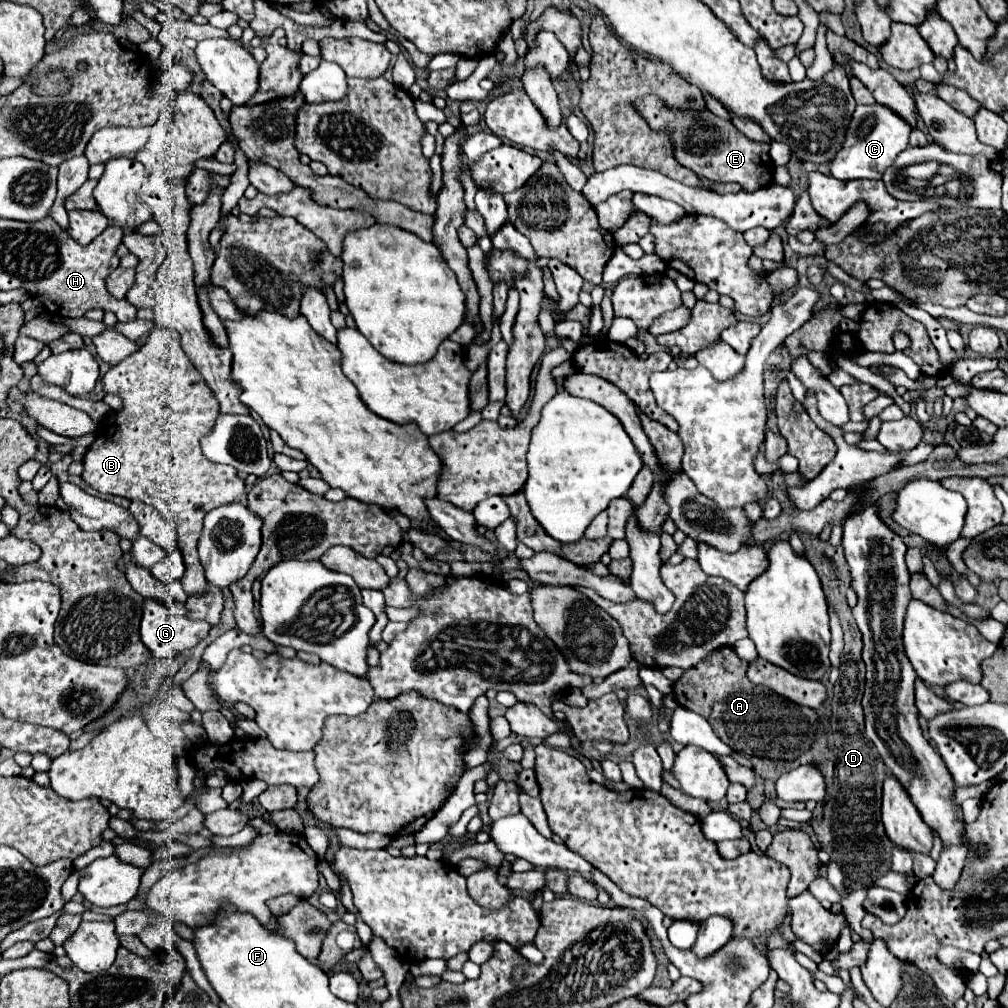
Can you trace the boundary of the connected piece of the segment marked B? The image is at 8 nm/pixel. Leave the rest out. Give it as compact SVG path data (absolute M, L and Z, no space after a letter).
M153 328L145 340L145 344L121 360L119 366L111 366L111 370L101 378L103 390L107 394L117 394L123 398L123 408L113 412L105 420L99 422L99 430L95 432L95 442L89 446L83 464L85 470L81 474L83 482L95 488L101 494L113 494L127 500L141 500L161 512L165 520L171 520L179 532L179 548L185 560L185 574L181 578L183 590L187 596L203 596L209 592L205 582L203 566L197 556L197 540L201 536L203 518L211 508L219 508L219 504L229 504L245 492L245 482L237 476L237 470L225 464L215 464L207 460L201 452L201 438L211 432L215 420L219 416L219 402L191 360L187 360L179 332L167 328Z

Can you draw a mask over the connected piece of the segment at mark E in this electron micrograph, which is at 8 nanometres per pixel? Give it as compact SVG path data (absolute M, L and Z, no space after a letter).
M655 94L633 100L633 108L647 118L647 124L657 132L667 132L675 148L675 160L693 170L699 178L717 182L737 182L745 192L755 192L769 186L773 180L773 162L769 158L769 144L747 140L729 120L717 118L713 112L687 112L683 108L671 108Z

